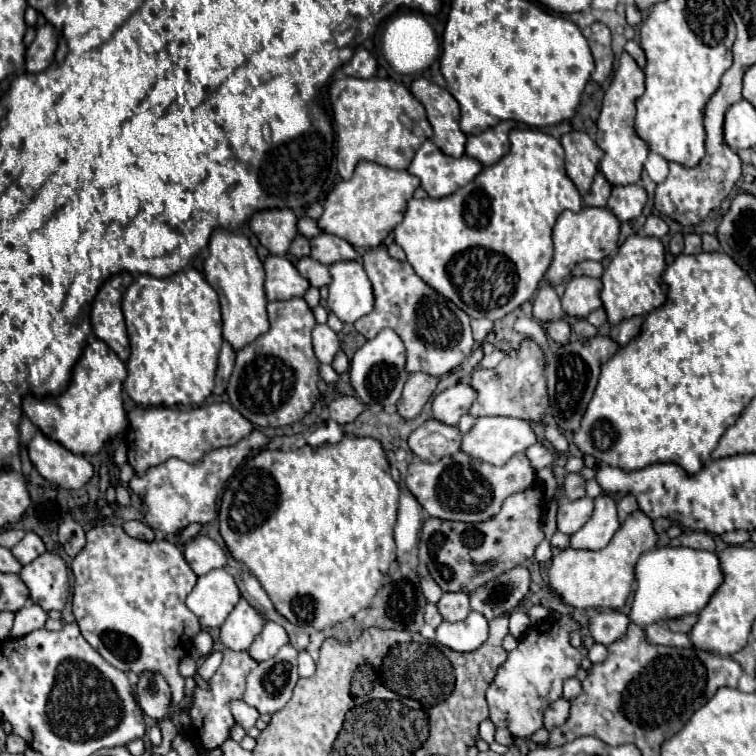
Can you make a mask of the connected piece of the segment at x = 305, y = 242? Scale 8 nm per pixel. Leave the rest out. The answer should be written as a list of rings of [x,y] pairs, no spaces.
[[[297,235],[291,243],[291,249],[289,249],[291,255],[295,257],[305,257],[311,253],[311,245],[309,245],[309,239],[305,235]]]

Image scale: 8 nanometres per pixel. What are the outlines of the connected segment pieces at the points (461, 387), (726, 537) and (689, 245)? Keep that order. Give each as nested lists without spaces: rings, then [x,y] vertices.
[[[457,383],[433,399],[431,417],[447,425],[457,425],[459,419],[471,409],[475,401],[475,389],[465,383]]]
[[[731,531],[731,533],[721,533],[719,535],[723,543],[727,545],[743,545],[745,541],[749,541],[749,533],[747,531]]]
[[[689,233],[685,235],[685,247],[683,247],[683,253],[687,255],[693,255],[693,253],[701,253],[701,235],[697,233]]]

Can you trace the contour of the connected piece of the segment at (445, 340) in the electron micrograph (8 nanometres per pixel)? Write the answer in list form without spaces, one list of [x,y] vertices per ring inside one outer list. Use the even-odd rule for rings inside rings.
[[[369,249],[363,255],[363,267],[369,275],[375,293],[375,307],[369,315],[355,321],[355,329],[365,337],[373,339],[381,329],[391,327],[403,339],[407,347],[407,371],[429,373],[433,377],[445,375],[473,349],[471,319],[457,305],[447,301],[435,289],[431,289],[409,263],[395,261],[385,249]]]

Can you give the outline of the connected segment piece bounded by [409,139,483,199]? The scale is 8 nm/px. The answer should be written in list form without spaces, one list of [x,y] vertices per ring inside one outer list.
[[[429,139],[417,149],[417,153],[409,165],[409,173],[417,175],[421,179],[421,187],[433,199],[455,193],[455,189],[467,185],[467,181],[471,181],[481,169],[483,169],[483,165],[467,155],[463,155],[459,159],[447,157]]]

